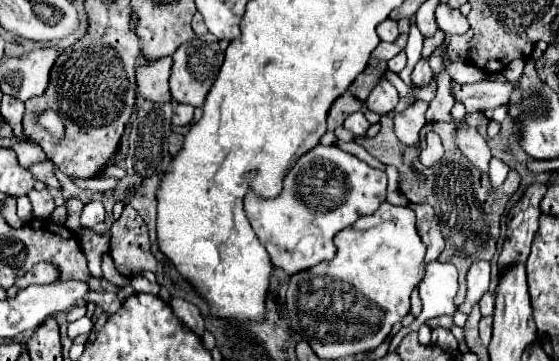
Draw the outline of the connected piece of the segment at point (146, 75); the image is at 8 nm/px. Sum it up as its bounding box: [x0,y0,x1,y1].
[136,58,172,104]

